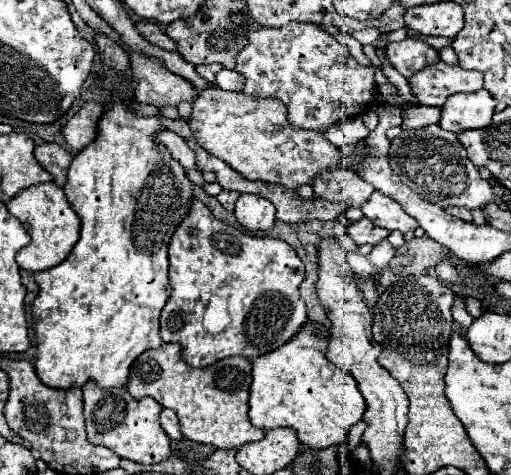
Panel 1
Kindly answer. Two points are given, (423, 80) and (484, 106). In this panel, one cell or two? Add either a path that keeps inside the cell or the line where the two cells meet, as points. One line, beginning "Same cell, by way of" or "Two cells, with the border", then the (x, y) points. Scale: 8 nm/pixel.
Two cells, with the border (440, 107), (452, 95), (473, 93), (483, 88)

